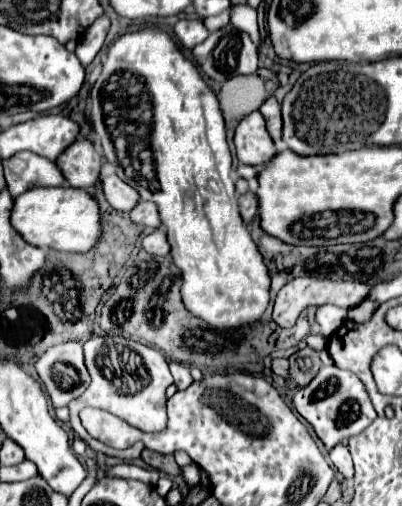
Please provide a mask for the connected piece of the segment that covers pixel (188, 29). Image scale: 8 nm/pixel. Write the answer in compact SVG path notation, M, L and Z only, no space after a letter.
M183 18L175 24L175 34L185 48L195 48L209 36L209 30L199 18Z

